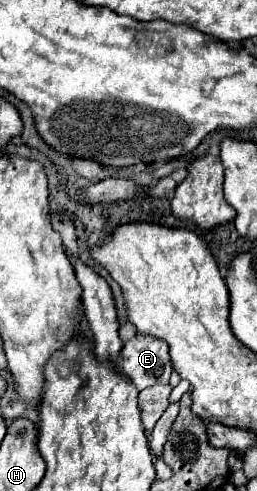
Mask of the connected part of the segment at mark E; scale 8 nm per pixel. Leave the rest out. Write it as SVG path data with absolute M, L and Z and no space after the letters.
M137 335L121 349L121 371L131 377L137 391L157 383L169 383L171 375L169 347L151 335Z

